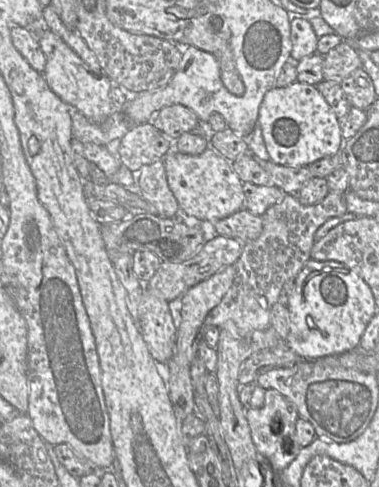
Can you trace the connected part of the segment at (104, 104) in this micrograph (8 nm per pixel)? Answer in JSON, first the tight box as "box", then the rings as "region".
{"box":[37,29,114,123],"region":[[[47,29],[37,37],[46,57],[43,76],[50,89],[65,103],[71,104],[93,123],[103,123],[112,115],[110,90],[114,83],[105,75],[97,76],[58,35]]]}

